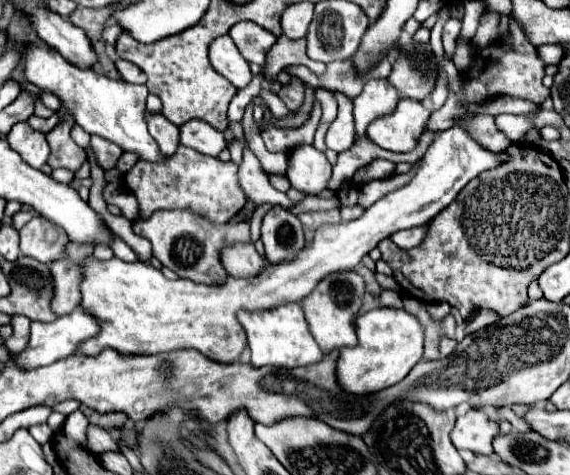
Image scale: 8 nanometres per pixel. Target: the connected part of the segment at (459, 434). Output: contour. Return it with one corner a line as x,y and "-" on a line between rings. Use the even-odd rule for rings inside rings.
470,408
466,414
458,416
456,426
452,430
452,444
462,450
468,448
476,454
490,456
494,454
492,440
500,434
498,422
490,420
482,410

